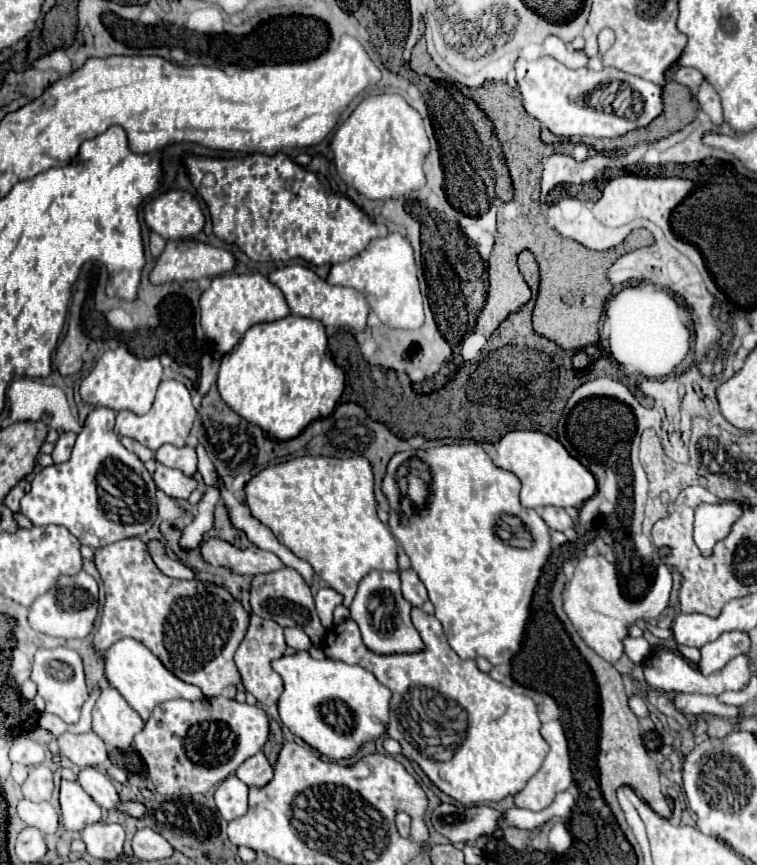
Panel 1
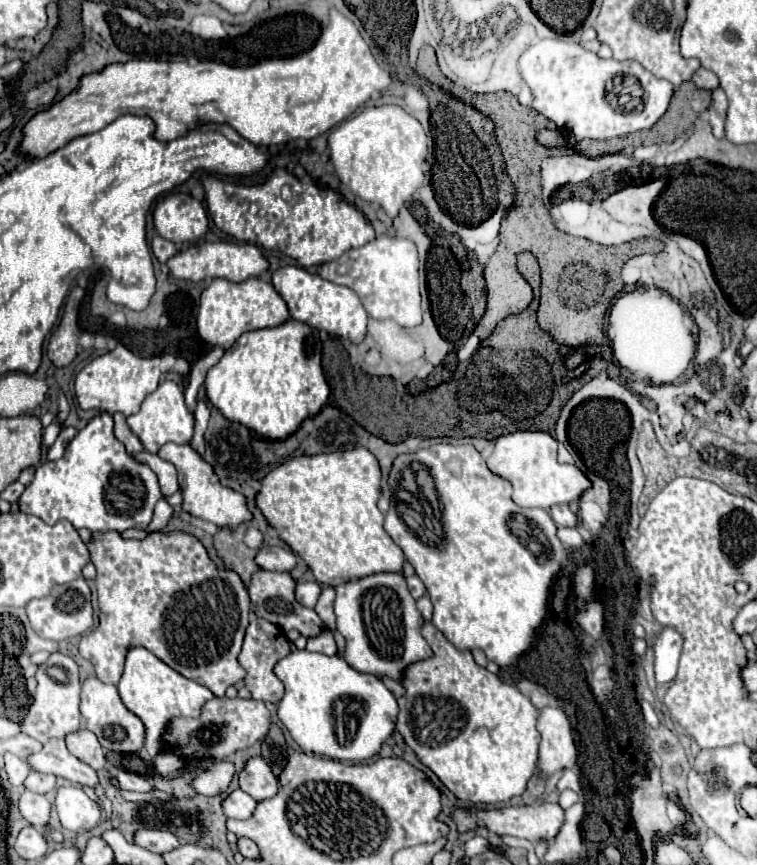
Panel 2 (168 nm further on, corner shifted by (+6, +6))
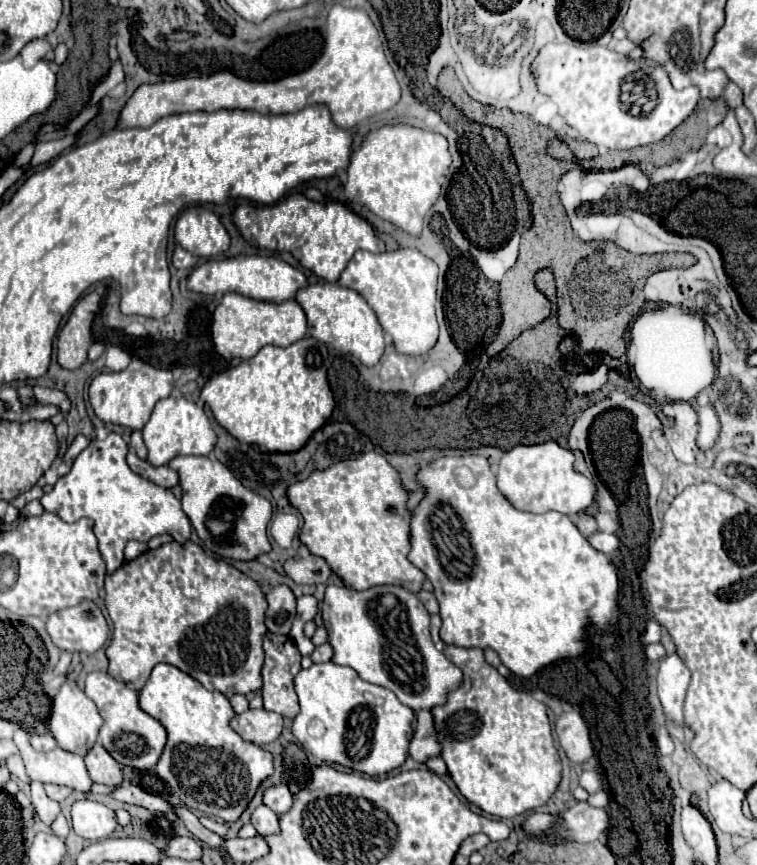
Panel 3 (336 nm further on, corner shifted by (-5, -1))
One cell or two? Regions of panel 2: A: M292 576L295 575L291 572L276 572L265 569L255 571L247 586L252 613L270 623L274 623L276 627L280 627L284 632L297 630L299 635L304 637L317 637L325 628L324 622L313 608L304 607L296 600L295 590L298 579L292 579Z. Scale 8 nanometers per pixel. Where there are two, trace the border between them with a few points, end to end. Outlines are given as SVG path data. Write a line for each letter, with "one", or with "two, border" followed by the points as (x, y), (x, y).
A: one

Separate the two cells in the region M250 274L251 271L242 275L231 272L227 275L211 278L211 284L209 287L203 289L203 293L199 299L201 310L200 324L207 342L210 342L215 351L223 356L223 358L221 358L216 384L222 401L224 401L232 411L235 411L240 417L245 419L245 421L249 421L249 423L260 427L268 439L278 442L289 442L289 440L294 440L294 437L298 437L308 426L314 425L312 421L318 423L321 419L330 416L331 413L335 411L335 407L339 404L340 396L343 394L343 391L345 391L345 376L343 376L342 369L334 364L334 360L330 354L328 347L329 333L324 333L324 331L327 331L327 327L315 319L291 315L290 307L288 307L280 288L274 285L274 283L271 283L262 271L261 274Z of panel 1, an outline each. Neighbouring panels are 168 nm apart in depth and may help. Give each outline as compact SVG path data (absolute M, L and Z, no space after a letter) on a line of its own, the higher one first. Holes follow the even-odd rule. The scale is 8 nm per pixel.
M264 272L245 274L229 273L211 278L209 287L203 289L199 299L201 328L207 342L222 356L232 351L244 333L262 323L279 321L291 314L290 307L278 286L267 279Z
M288 315L279 321L250 327L239 343L221 358L217 376L220 397L235 411L257 425L270 440L289 442L308 426L335 411L345 391L345 376L334 364L328 347L327 327L315 319Z

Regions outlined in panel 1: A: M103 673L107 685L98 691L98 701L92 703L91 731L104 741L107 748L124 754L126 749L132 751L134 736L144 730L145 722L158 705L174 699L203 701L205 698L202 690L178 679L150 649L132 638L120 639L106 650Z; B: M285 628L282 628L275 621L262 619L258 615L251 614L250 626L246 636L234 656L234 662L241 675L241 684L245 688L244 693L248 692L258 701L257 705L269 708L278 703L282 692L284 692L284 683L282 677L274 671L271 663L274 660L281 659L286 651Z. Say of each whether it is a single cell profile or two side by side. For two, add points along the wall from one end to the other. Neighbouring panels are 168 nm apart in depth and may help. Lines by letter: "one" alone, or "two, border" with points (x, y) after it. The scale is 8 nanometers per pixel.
A: two, border (107, 685), (111, 685), (145, 721)
B: one

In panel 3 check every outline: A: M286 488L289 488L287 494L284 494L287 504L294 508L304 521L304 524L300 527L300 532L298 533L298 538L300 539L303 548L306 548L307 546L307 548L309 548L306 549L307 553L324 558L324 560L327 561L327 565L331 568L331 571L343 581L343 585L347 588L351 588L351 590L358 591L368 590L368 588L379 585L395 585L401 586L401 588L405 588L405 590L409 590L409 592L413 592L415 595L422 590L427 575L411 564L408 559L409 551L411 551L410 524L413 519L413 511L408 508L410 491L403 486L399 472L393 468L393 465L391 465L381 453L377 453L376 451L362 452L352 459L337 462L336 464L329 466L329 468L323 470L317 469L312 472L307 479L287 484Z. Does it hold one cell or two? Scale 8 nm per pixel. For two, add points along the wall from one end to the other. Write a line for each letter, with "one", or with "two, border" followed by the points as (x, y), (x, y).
A: one

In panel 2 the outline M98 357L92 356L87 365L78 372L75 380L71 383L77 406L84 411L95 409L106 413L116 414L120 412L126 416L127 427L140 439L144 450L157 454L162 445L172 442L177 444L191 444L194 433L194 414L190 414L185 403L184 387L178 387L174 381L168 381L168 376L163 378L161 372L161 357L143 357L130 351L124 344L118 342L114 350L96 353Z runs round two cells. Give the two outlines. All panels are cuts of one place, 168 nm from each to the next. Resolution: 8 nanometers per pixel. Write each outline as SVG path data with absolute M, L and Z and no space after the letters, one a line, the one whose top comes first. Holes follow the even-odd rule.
M118 342L114 350L107 350L96 353L98 357L92 356L87 365L78 372L75 380L71 383L71 390L74 393L77 406L84 411L95 409L96 411L105 411L106 413L116 414L120 412L124 416L130 416L141 409L141 405L148 394L157 389L159 382L163 379L161 372L161 357L143 357L130 351L124 344Z
M164 377L157 389L147 395L137 413L126 416L127 427L140 439L144 450L154 454L169 442L191 444L194 433L194 414L190 414L190 410L187 409L184 387L178 387L174 381L168 381L166 378L169 377Z

